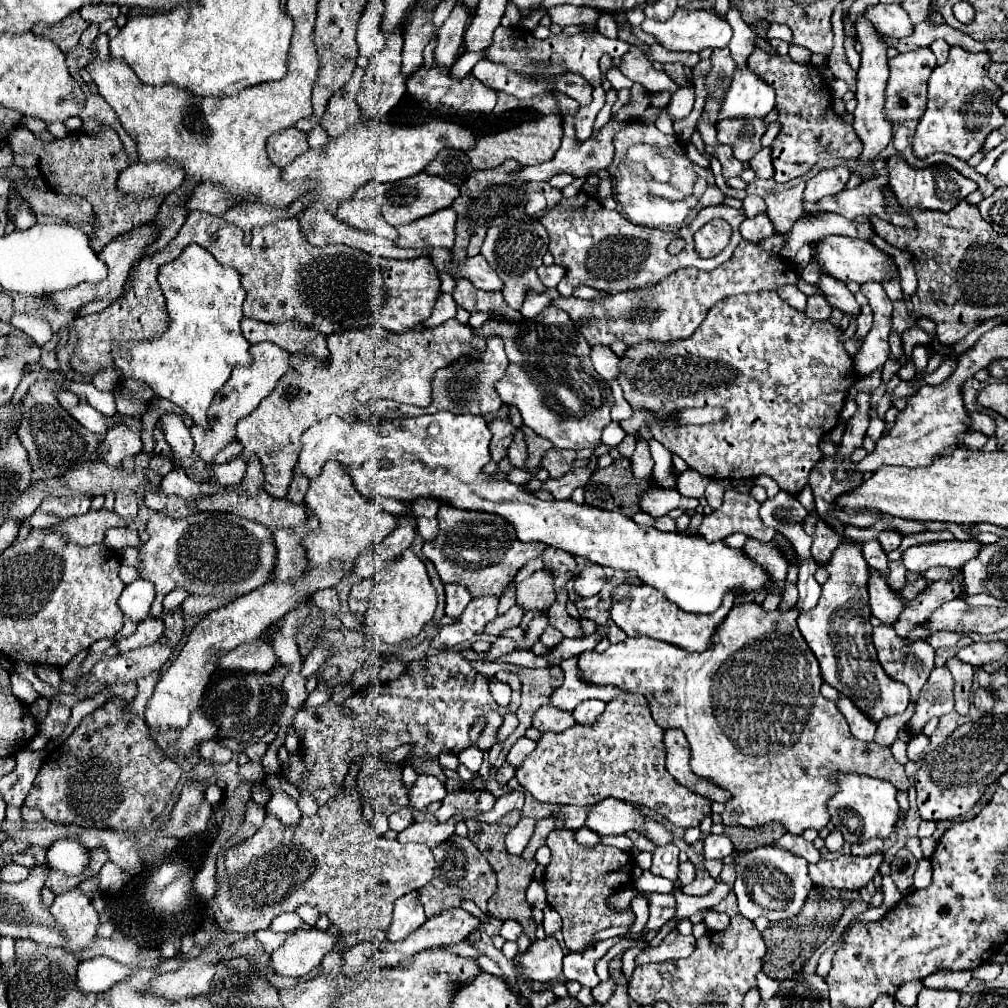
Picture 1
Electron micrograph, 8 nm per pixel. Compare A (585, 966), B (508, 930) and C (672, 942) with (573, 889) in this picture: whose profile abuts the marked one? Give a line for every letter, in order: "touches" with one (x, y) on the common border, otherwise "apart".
A: touches (581, 949)
B: apart
C: apart

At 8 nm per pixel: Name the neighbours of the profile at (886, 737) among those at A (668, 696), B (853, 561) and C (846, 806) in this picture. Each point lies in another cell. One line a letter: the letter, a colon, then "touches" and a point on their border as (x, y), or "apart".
A: touches (879, 744)
B: touches (895, 714)
C: apart

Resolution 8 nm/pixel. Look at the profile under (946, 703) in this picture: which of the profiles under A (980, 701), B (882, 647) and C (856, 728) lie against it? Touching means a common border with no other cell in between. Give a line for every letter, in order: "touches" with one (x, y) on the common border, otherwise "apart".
A: apart
B: touches (924, 684)
C: apart

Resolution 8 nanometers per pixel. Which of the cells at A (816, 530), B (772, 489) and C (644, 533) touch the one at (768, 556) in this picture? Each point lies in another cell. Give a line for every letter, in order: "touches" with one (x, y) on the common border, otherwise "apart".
A: apart
B: apart
C: touches (758, 565)

